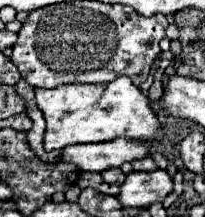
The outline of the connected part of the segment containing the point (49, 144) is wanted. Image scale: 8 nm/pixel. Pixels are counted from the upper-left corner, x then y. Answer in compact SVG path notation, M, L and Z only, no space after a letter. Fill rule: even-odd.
M116 78L106 84L62 84L52 90L36 90L36 104L44 114L44 150L62 150L70 144L108 142L118 136L140 142L154 140L160 134L160 124L150 108L148 96L136 88L130 78Z

